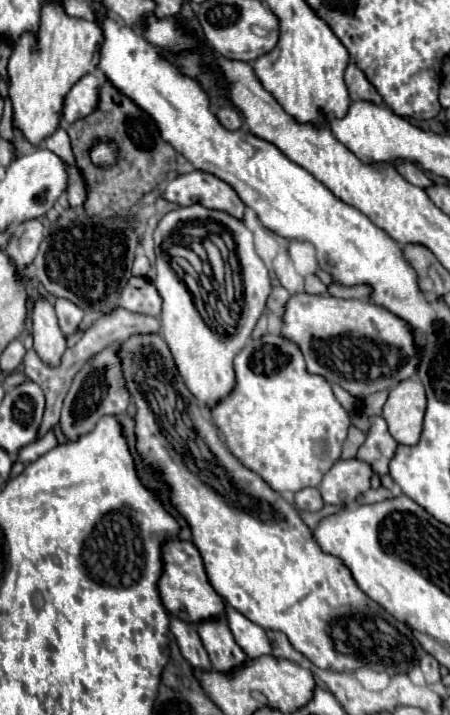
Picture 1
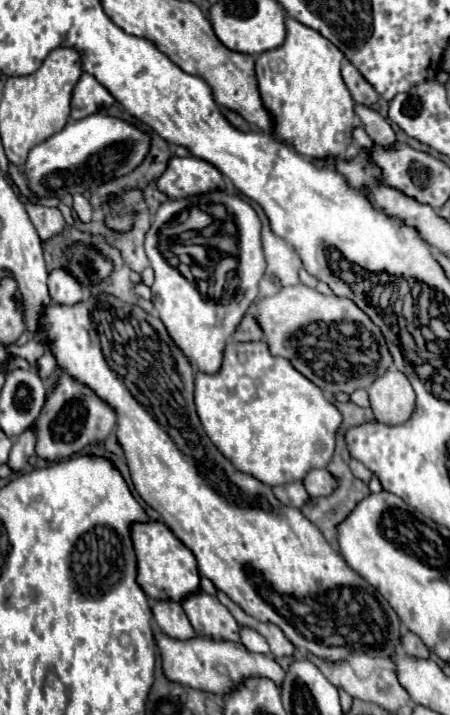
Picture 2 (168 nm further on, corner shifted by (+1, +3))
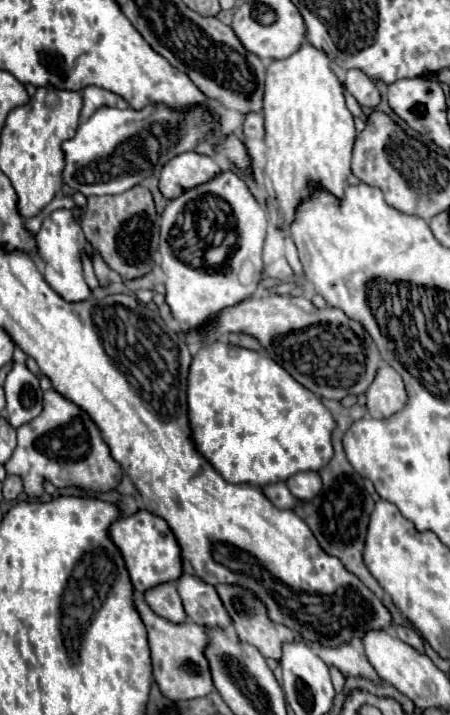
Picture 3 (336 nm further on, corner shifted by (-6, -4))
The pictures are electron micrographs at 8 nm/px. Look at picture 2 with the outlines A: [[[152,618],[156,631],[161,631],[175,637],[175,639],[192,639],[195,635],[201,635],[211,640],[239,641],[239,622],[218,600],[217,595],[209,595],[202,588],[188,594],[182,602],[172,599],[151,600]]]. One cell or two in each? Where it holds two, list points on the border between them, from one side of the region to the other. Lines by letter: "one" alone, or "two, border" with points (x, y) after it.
A: two, border (181, 602), (181, 608), (195, 634)

